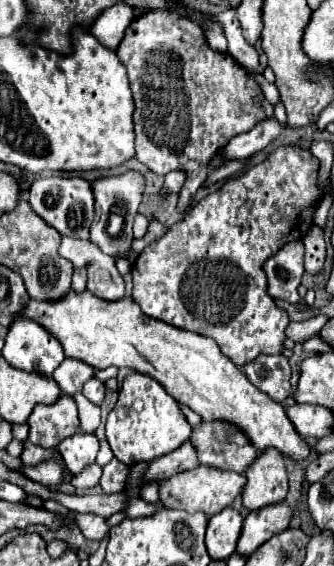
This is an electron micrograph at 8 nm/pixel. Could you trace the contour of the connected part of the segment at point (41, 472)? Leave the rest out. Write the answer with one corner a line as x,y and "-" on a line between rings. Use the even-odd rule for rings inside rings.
42,460
36,466
20,466
20,474
42,486
58,486
64,482
64,468
58,460

